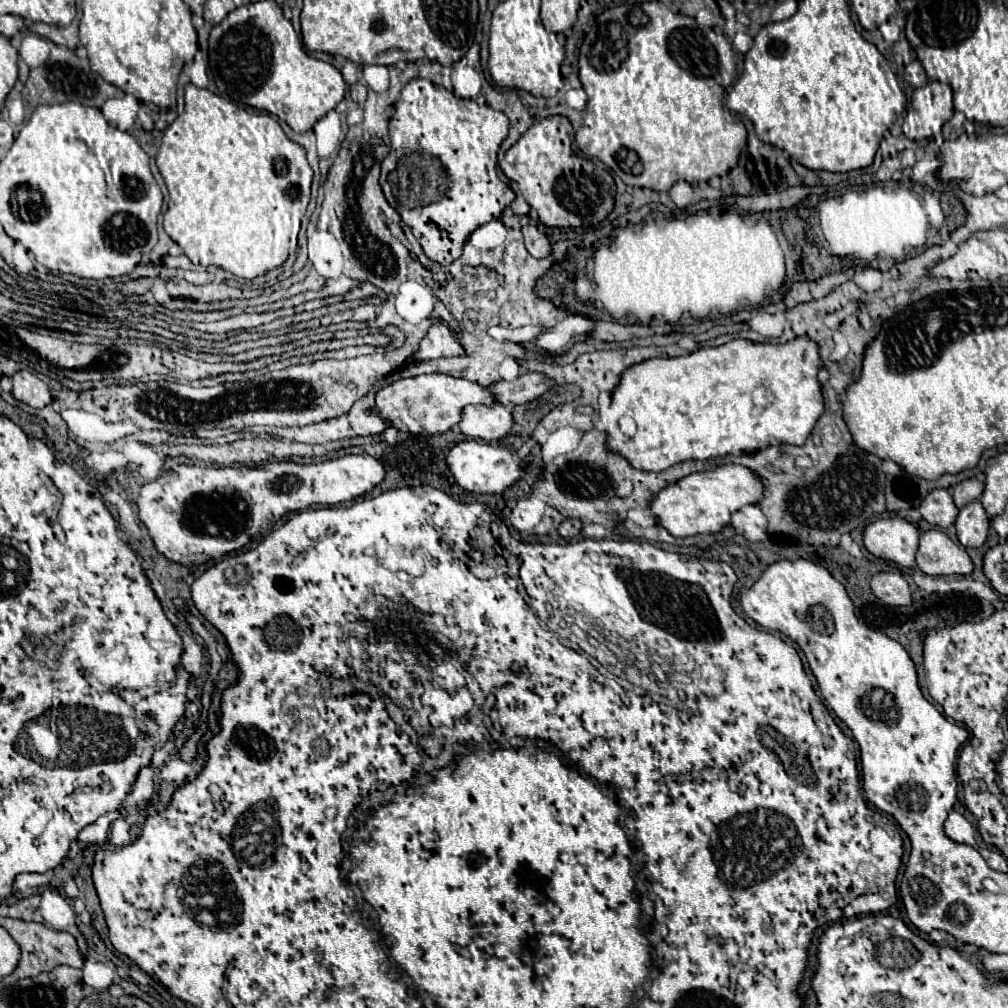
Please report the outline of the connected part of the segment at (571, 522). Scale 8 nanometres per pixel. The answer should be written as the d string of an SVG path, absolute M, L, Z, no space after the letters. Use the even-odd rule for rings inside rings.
M565 519L561 525L559 525L559 535L565 537L565 539L573 539L581 533L581 527L583 523L579 519Z

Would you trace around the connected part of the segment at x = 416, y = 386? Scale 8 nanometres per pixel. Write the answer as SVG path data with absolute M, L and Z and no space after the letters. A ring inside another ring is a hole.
M441 373L395 381L389 387L381 389L375 397L377 409L383 417L387 417L391 423L401 421L409 429L409 433L423 433L423 435L449 431L453 425L461 421L465 405L493 405L493 401L495 401L493 393L487 387Z

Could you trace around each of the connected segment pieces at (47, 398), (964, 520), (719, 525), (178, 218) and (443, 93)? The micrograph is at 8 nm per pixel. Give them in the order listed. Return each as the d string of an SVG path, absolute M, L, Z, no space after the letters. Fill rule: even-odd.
M17 371L11 377L11 381L13 381L13 397L21 403L27 403L35 409L43 409L53 401L49 387L29 371Z
M971 501L961 509L955 527L957 539L961 541L963 547L981 547L987 541L989 515L985 513L979 501Z
M730 463L718 466L713 471L693 473L675 485L669 485L661 493L655 495L651 503L653 515L659 523L675 537L691 537L691 535L707 535L719 533L729 525L731 515L745 507L755 505L763 499L763 483L759 477L741 465Z
M187 85L184 92L185 107L181 113L165 131L163 139L161 139L161 149L157 153L157 169L169 189L169 209L163 215L163 229L165 233L185 251L185 255L195 263L195 265L217 265L241 279L255 279L259 275L265 275L271 269L281 267L289 253L295 251L297 247L297 233L301 228L301 221L304 217L310 197L311 184L313 180L313 170L309 167L307 159L305 159L305 149L293 141L287 139L287 135L283 133L283 129L279 127L277 119L267 115L267 113L249 113L247 109L233 105L229 101L225 101L224 97L211 93L207 89L199 89L195 85Z
M413 79L401 91L395 115L389 123L391 151L381 165L379 183L389 205L399 211L431 261L449 265L459 259L467 237L477 227L499 219L503 209L515 199L511 187L497 177L497 151L507 131L509 119L501 111L489 105L477 105L473 99L455 97L445 87L433 85L427 79Z

